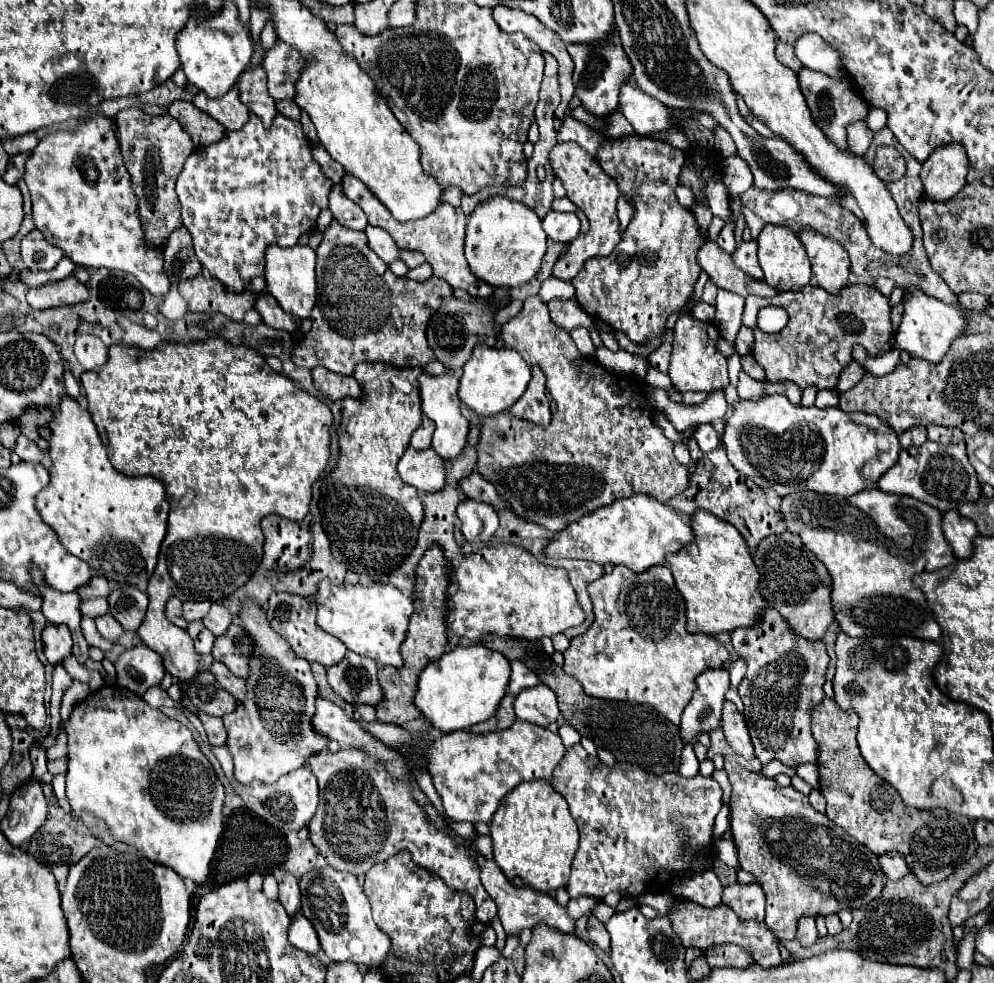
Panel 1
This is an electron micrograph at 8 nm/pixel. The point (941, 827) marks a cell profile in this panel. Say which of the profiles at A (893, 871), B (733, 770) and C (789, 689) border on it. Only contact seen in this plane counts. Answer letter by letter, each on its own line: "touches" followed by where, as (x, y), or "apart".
A: touches (900, 855)
B: touches (850, 835)
C: touches (811, 729)

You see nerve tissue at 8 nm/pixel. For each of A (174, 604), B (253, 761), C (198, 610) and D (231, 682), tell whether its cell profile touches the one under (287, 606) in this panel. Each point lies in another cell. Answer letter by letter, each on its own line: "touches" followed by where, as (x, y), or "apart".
A: apart
B: touches (285, 639)
C: apart
D: apart

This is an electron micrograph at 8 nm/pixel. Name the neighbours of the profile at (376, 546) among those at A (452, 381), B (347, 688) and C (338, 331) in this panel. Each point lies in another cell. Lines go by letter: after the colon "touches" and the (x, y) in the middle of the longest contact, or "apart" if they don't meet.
A: touches (419, 392)
B: apart
C: touches (386, 363)

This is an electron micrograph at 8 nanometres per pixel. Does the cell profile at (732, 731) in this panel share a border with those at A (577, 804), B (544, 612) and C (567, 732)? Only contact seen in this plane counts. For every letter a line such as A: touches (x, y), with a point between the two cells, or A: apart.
A: apart
B: apart
C: apart

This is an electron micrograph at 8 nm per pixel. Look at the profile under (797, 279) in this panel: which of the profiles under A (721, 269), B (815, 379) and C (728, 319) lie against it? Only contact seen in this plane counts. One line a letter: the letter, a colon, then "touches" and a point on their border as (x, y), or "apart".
A: touches (770, 285)
B: touches (794, 290)
C: apart

